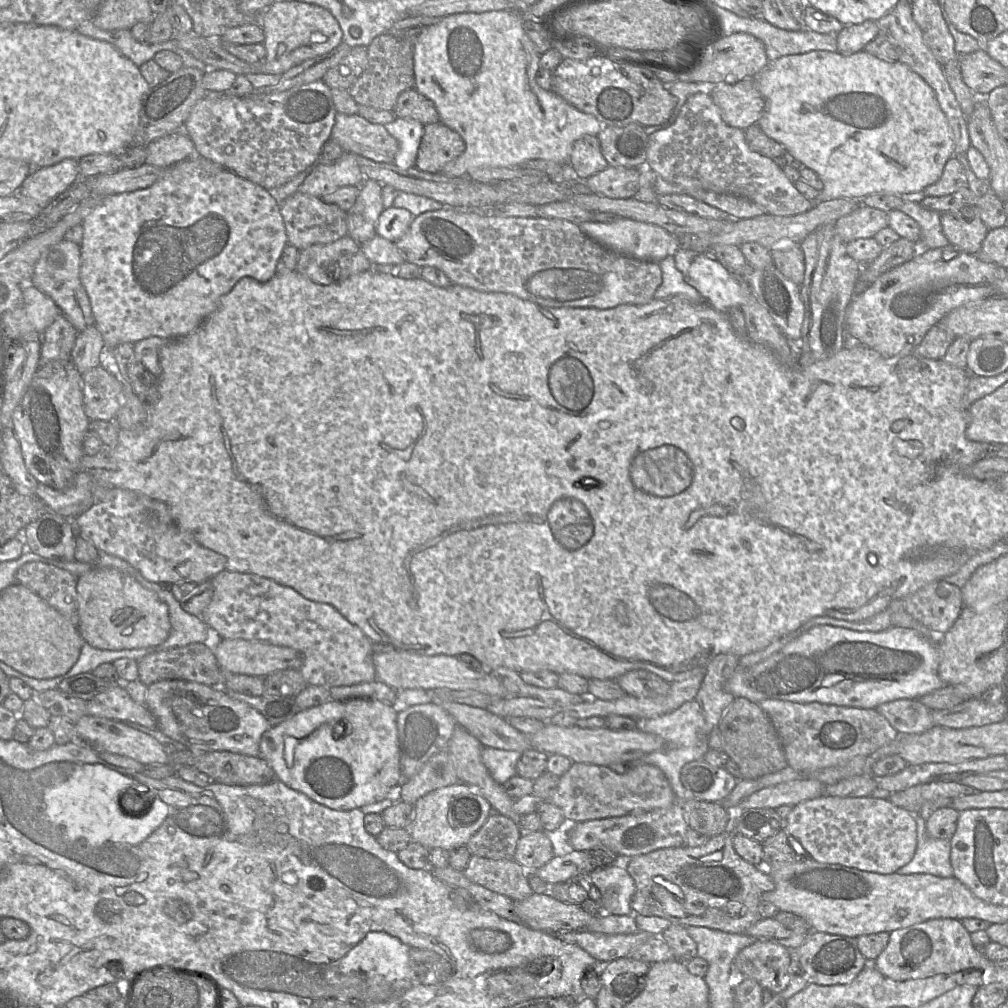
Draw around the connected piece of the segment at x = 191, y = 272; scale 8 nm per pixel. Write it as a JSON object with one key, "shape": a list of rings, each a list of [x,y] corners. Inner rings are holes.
{"shape":[[[197,155],[165,168],[159,180],[148,188],[102,197],[85,217],[82,225],[81,280],[90,299],[95,325],[104,339],[105,351],[121,343],[134,344],[152,336],[172,339],[189,335],[216,309],[221,299],[240,279],[249,277],[259,282],[271,280],[277,274],[277,264],[284,248],[288,245],[280,204],[265,188]]]}

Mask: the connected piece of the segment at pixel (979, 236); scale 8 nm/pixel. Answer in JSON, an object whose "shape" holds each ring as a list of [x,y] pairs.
{"shape":[[[975,204],[942,213],[940,221],[950,245],[970,255],[980,252],[989,229]]]}

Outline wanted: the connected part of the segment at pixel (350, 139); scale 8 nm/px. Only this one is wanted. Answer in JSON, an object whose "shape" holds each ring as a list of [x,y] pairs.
{"shape":[[[337,113],[331,138],[344,152],[380,163],[393,163],[398,141],[383,125],[373,124],[359,115]]]}

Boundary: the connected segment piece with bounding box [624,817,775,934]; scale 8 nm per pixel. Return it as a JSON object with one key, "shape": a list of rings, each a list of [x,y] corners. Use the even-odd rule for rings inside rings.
{"shape":[[[734,817],[729,822],[726,831],[711,837],[707,843],[698,847],[690,847],[687,845],[680,847],[669,847],[661,848],[655,851],[652,851],[647,854],[637,855],[631,857],[628,860],[624,860],[624,865],[635,881],[636,890],[631,901],[632,912],[635,915],[645,915],[645,916],[657,916],[661,918],[668,919],[672,924],[679,924],[682,926],[699,926],[707,927],[710,929],[731,933],[731,934],[744,934],[744,932],[753,924],[761,920],[759,913],[759,905],[762,902],[761,897],[763,894],[771,892],[775,888],[774,881],[770,874],[767,871],[767,868],[764,866],[755,866],[742,857],[740,857],[734,847],[733,847],[733,838],[734,838]]]}

